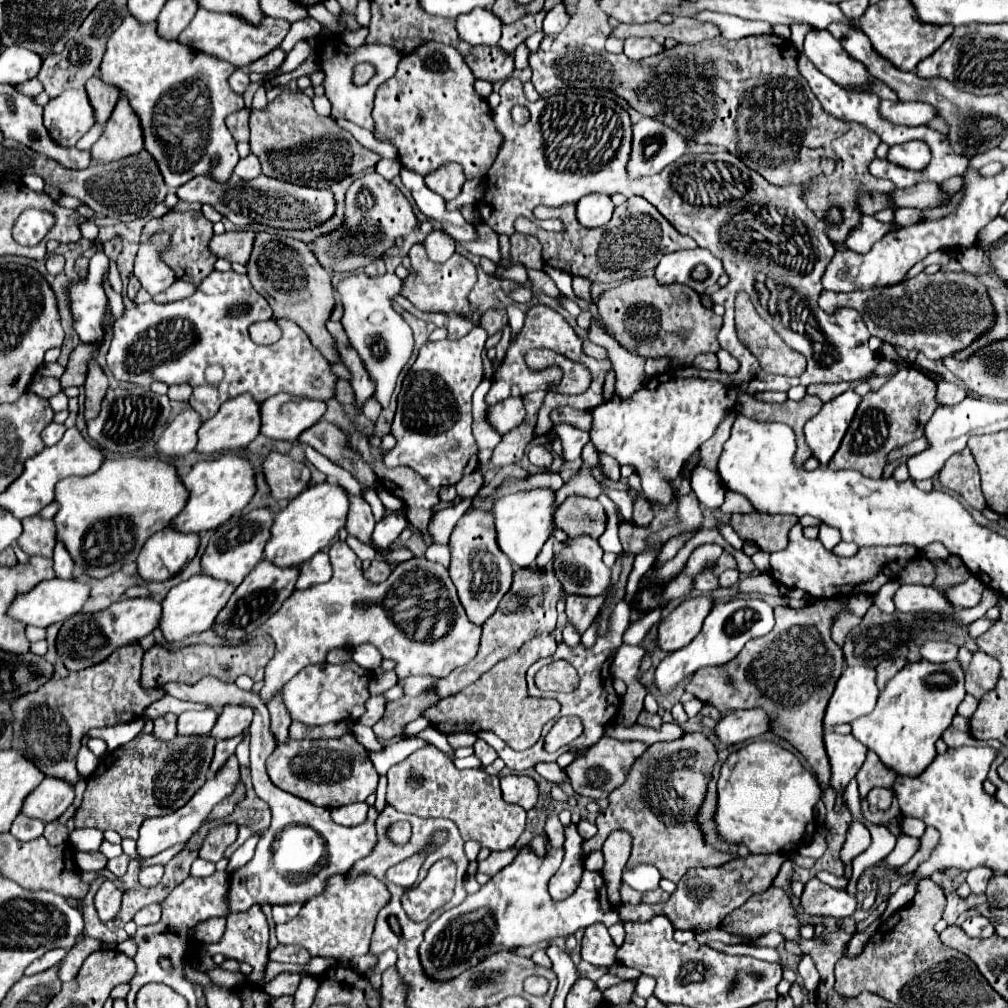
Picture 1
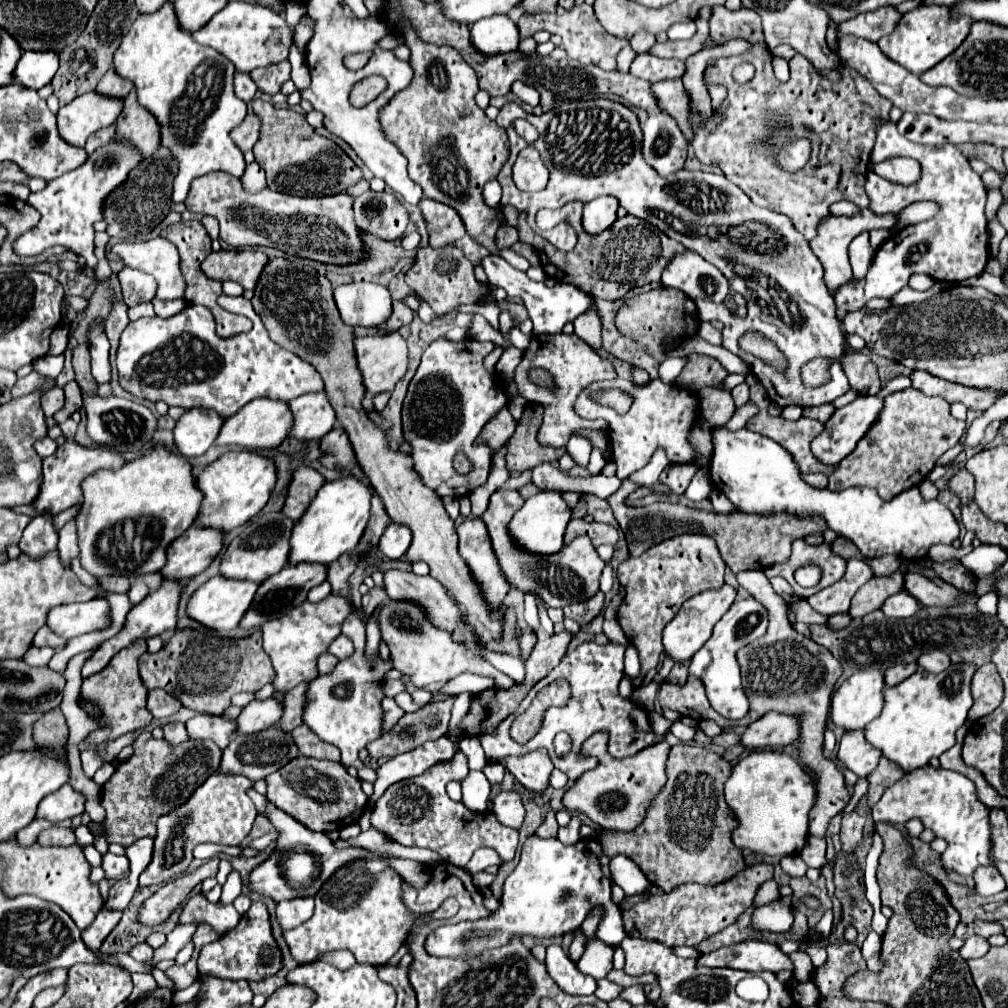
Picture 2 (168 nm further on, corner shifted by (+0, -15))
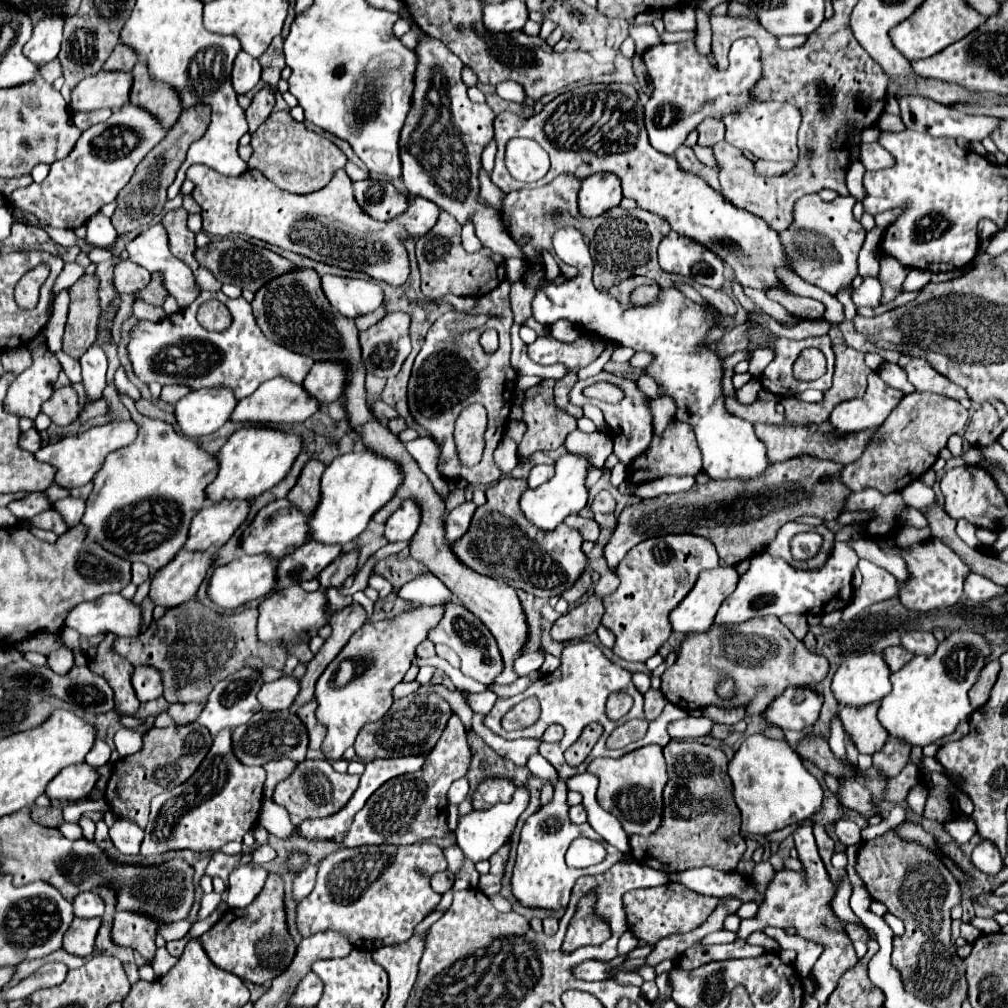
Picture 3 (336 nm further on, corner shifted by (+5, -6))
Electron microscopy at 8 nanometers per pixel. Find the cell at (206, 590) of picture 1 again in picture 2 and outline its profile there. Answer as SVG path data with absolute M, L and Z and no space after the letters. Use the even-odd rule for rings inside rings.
M214 576L190 596L186 614L202 626L208 626L218 632L228 632L238 626L238 620L242 618L242 612L246 612L246 606L250 606L256 588L258 586L248 580L226 580L224 576Z

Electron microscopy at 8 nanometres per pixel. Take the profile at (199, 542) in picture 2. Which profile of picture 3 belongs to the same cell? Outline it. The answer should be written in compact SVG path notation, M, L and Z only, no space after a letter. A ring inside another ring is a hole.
M227 501L207 505L201 509L189 529L189 537L183 549L187 551L215 551L223 547L229 537L241 527L251 509L251 501Z

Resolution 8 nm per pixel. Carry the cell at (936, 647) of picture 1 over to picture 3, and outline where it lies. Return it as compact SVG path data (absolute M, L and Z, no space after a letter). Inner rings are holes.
M905 631L901 635L901 645L915 655L933 655L937 639L929 631Z

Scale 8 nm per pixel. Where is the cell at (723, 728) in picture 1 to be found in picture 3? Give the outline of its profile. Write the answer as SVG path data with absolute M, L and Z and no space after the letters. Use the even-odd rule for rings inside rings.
M789 687L765 711L765 721L781 729L811 729L819 717L823 695L811 687Z

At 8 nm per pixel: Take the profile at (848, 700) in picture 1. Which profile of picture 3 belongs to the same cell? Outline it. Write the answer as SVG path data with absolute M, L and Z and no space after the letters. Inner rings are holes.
M863 653L845 659L835 677L833 693L839 705L867 705L881 701L891 691L889 667L881 653Z

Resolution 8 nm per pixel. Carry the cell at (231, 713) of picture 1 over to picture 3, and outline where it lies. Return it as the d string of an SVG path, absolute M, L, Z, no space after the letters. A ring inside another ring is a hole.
M293 675L281 677L277 681L265 683L259 691L259 699L265 711L281 711L281 709L289 709L295 701L295 697L299 695L299 679L295 679Z

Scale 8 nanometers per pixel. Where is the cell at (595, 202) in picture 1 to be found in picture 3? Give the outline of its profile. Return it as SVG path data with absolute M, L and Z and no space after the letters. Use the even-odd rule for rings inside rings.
M613 173L589 175L581 181L579 209L585 217L597 217L621 203L621 181Z

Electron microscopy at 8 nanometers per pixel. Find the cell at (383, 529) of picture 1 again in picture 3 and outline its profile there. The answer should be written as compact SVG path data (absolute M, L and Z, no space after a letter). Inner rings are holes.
M405 499L401 507L389 517L385 537L389 541L409 541L421 523L421 507L413 499Z

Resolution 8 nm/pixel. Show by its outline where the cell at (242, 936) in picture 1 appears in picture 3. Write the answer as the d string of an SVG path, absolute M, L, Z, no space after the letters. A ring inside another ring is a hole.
M271 873L263 891L245 909L227 909L221 921L203 933L199 939L209 959L219 967L243 981L263 985L281 975L295 957L295 941L287 931L285 915L285 883L279 875Z

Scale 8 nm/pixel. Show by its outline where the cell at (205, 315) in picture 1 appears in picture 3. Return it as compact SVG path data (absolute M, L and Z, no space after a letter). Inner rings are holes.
M203 291L191 303L191 307L159 323L139 321L133 327L127 351L133 363L133 371L143 383L157 381L161 385L187 385L191 389L225 385L235 391L237 399L251 395L261 383L277 375L285 375L293 379L293 383L303 383L305 375L313 365L313 359L309 359L307 355L297 355L265 339L265 335L261 333L253 319L251 305L243 297L229 299L221 291L217 293ZM207 299L219 299L221 303L227 305L229 313L233 315L233 323L229 329L221 333L211 333L197 323L195 319L197 309Z

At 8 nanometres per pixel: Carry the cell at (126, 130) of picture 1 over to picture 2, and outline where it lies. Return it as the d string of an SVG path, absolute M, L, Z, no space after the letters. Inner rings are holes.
M134 90L126 96L124 108L116 118L116 138L138 148L142 158L150 158L158 150L158 122L138 104Z

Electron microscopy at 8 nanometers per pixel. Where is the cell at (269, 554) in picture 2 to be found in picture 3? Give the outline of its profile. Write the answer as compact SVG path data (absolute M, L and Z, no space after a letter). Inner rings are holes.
M277 499L269 505L265 505L253 519L251 523L251 531L243 535L241 539L241 549L247 555L259 555L259 553L267 553L275 559L283 559L285 555L289 555L291 551L295 551L299 545L303 545L309 539L309 517L303 515L301 511L297 511L297 507L289 501L289 499Z

